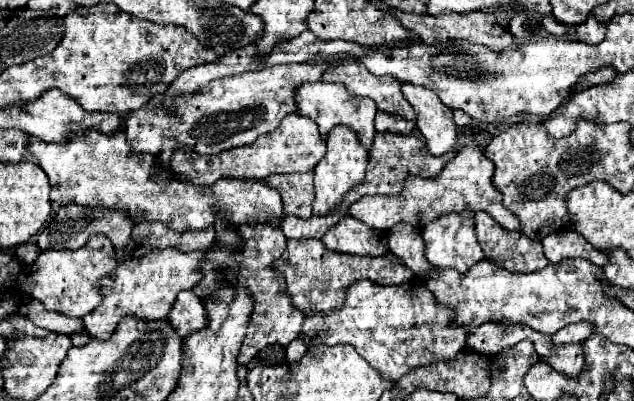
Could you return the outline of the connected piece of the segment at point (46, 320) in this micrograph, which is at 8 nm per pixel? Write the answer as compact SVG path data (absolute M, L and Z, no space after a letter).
M32 301L26 309L28 309L26 315L28 315L38 327L44 327L44 329L54 331L54 333L72 335L72 333L76 333L76 331L82 327L82 319L72 319L72 317L68 317L68 315L60 315L60 313L48 311L48 309L42 307L40 301Z

